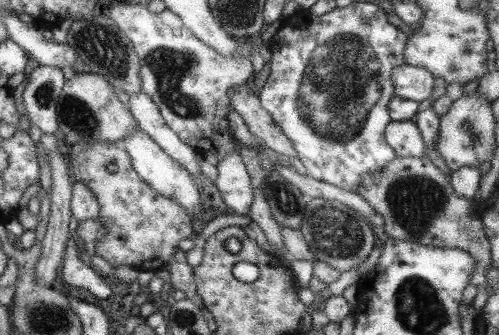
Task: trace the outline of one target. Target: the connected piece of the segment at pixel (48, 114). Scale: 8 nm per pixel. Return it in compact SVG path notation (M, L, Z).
M36 66L28 74L22 92L22 105L30 126L37 127L42 134L58 135L56 102L65 80L58 68Z

